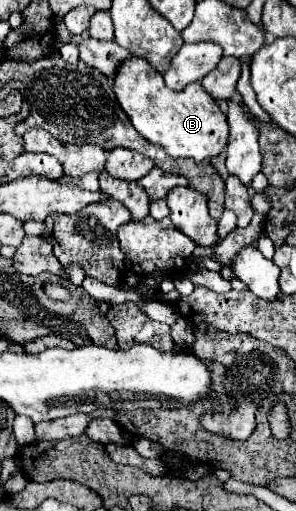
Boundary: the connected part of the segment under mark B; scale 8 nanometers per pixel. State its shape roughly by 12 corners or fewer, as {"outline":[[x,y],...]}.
{"outline":[[146,59],[116,73],[136,131],[196,163],[226,149],[228,123],[200,83],[172,91]]}

